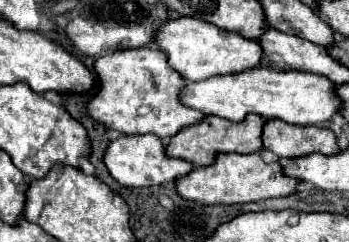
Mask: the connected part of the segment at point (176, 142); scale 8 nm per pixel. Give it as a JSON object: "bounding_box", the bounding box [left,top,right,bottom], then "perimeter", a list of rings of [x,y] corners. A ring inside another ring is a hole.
{"bounding_box":[166,115,266,167],"perimeter":[[[206,115],[202,121],[180,129],[168,141],[166,155],[190,161],[194,167],[204,167],[214,161],[218,151],[222,151],[222,153],[256,153],[262,149],[260,135],[262,135],[264,123],[266,123],[266,119],[262,119],[258,115],[250,115],[250,117],[246,117],[246,121],[240,121],[240,123],[232,123],[232,121],[226,121],[216,115]]]}

